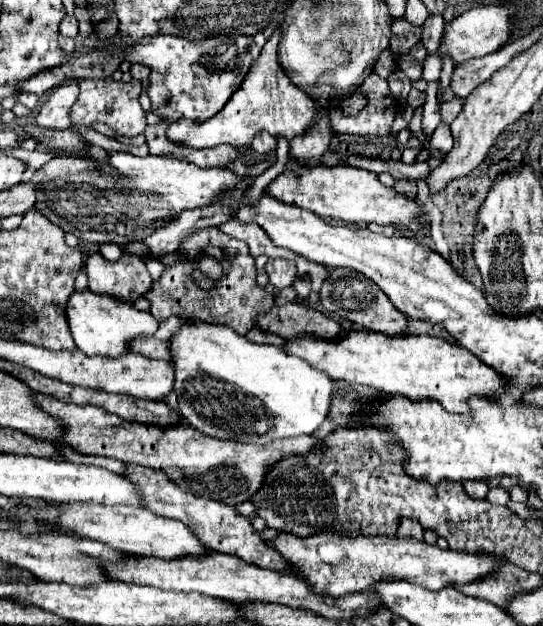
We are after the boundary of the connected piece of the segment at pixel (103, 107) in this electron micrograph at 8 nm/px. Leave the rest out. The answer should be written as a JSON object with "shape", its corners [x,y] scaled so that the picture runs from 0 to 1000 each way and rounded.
{"shape":[[[157,125],[145,131],[145,141],[149,141],[149,150],[127,179],[133,201],[149,200],[171,204],[173,196],[193,195],[227,217],[252,217],[252,214],[267,211],[271,192],[267,192],[267,179],[263,179],[260,166],[256,166],[260,131],[252,131],[252,128],[212,131],[208,125],[193,125],[193,128]]]}

